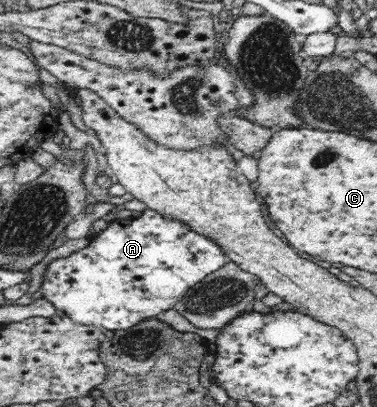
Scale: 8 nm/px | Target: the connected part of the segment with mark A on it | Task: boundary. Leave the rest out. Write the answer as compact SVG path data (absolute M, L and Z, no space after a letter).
M150 208L142 210L139 217L109 222L99 234L88 237L88 241L85 248L67 258L49 262L40 291L57 312L66 314L73 322L102 327L104 330L127 330L142 320L171 310L195 283L230 261L215 241L195 232L183 221L164 217Z

